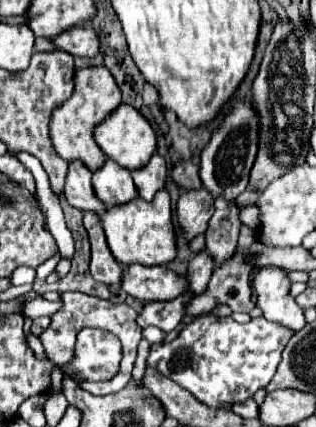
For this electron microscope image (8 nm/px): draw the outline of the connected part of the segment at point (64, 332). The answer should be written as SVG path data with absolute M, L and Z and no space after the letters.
M65 292L65 294L61 294L61 300L63 300L61 310L51 316L49 328L39 336L39 340L45 348L45 356L51 362L55 362L57 366L63 366L73 359L76 336L81 332L81 328L107 330L107 332L115 334L123 344L123 360L121 360L121 366L119 366L119 374L115 374L115 378L111 378L107 382L81 382L79 386L87 392L91 392L91 394L113 394L113 392L123 390L131 380L133 364L135 364L135 358L137 358L137 344L141 340L141 330L143 328L137 324L139 312L125 302L113 304L109 300L101 300L97 296L87 296L87 294L81 294L81 292Z

